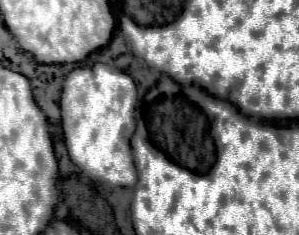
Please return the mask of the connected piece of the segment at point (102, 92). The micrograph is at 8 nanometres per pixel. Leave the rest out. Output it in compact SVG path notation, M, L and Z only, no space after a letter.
M97 63L93 67L77 67L65 77L59 103L61 103L63 139L65 139L69 159L93 181L101 181L111 187L135 187L137 171L129 147L129 139L135 131L133 111L137 103L137 88L133 79L127 73L103 63Z

